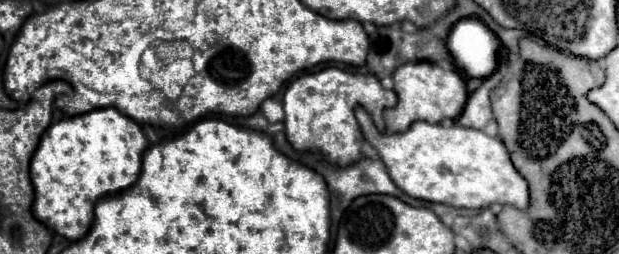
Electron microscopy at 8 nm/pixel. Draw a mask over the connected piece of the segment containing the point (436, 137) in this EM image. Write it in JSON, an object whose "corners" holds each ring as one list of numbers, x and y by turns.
{"corners":[[361,106,355,108,355,118,361,126,365,140,377,150,379,158,383,160,391,180,411,198,441,202,441,204,449,204,455,208,487,208,495,202,511,204,519,210,525,210,529,206,529,186,527,186,525,178,521,178,521,174,517,174,515,166,511,164,509,152,505,150,505,146,499,138,487,136,483,130,465,128,457,122,453,122,451,126,445,126,445,124,431,124,431,122,423,122,423,120,413,122,405,132,393,132,393,134,379,132,375,128,371,116]]}

